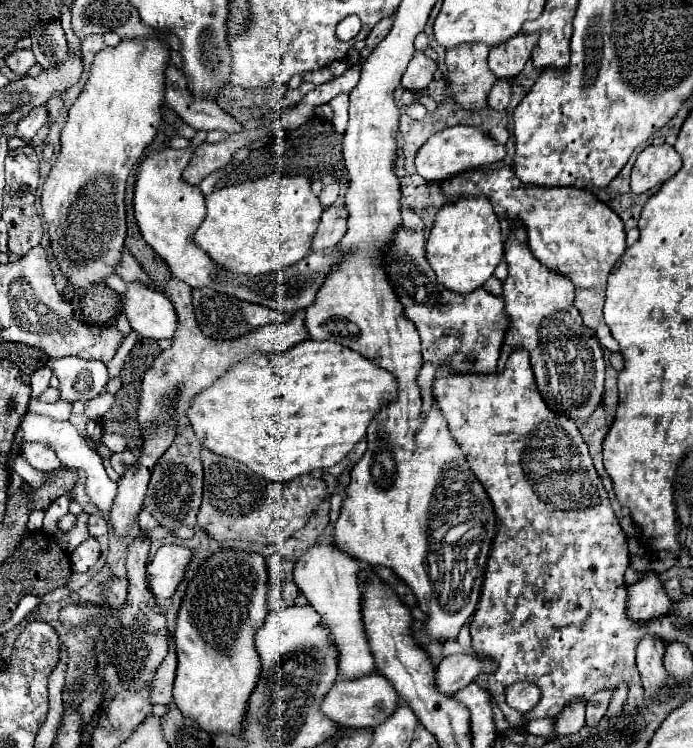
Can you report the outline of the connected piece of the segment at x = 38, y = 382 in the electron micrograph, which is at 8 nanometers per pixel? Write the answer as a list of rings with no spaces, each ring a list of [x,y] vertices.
[[[40,367],[40,369],[32,375],[32,381],[30,381],[32,397],[38,397],[42,391],[48,389],[48,385],[50,385],[50,377],[52,377],[52,371],[50,371],[48,367]]]

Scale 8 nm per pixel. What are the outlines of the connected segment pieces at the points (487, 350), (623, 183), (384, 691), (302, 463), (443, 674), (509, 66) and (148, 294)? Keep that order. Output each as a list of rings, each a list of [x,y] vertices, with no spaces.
[[[398,229],[396,241],[386,255],[386,271],[400,297],[406,317],[410,317],[422,339],[422,369],[418,385],[422,391],[422,417],[432,407],[432,385],[438,369],[446,367],[452,373],[490,375],[496,371],[496,361],[510,325],[510,317],[504,311],[504,299],[484,289],[476,289],[470,295],[458,295],[448,289],[440,291],[440,283],[424,257],[424,235]]]
[[[632,161],[622,169],[622,173],[608,187],[594,191],[602,203],[606,203],[614,213],[620,215],[626,229],[632,229],[638,225],[640,211],[650,197],[648,193],[646,195],[630,195],[630,189],[628,189],[630,169],[632,169]]]
[[[372,673],[356,681],[336,681],[330,691],[320,701],[320,711],[338,723],[340,727],[360,729],[360,727],[376,727],[382,723],[396,707],[400,705],[400,697],[394,691],[394,687],[388,683],[386,677]]]
[[[306,339],[286,353],[254,355],[234,365],[210,389],[194,397],[188,419],[196,437],[212,453],[232,457],[270,481],[292,481],[314,469],[338,465],[366,437],[370,421],[384,405],[396,401],[398,383],[390,371],[332,341]]]
[[[448,655],[436,667],[436,687],[446,695],[454,695],[458,689],[464,689],[474,681],[478,673],[490,673],[494,665],[486,659],[480,661],[476,655]]]
[[[520,33],[514,39],[490,49],[488,67],[498,79],[516,77],[524,69],[534,47],[536,47],[536,35]]]
[[[142,281],[126,285],[124,311],[132,331],[144,339],[164,339],[176,333],[174,305],[162,291]]]

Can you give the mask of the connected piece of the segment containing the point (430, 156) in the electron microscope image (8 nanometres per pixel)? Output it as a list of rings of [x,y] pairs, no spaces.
[[[448,127],[444,131],[438,131],[432,135],[416,153],[416,171],[426,179],[426,181],[440,181],[440,179],[450,179],[456,173],[476,169],[482,165],[490,165],[496,161],[502,161],[506,157],[504,145],[498,145],[490,141],[488,133],[476,129],[476,127]]]

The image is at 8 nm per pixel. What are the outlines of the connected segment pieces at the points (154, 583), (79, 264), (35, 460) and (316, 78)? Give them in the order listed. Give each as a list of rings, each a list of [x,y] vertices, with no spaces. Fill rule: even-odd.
[[[162,545],[148,565],[150,591],[160,599],[172,597],[194,555],[196,553],[190,547]]]
[[[132,39],[122,41],[116,47],[106,47],[96,53],[84,91],[68,111],[68,121],[60,135],[60,153],[44,181],[40,201],[52,253],[74,289],[88,289],[96,283],[104,283],[106,277],[114,273],[118,261],[122,261],[126,239],[126,181],[160,127],[164,105],[164,69],[168,61],[168,45],[158,39]]]
[[[22,441],[20,443],[20,455],[36,469],[42,469],[42,471],[54,471],[58,469],[62,463],[58,461],[56,453],[44,445],[44,443],[30,443],[30,441]]]
[[[314,69],[314,71],[308,71],[308,73],[304,73],[304,75],[302,75],[302,81],[314,83],[314,85],[326,83],[328,79],[334,79],[334,75],[332,75],[328,69]]]

